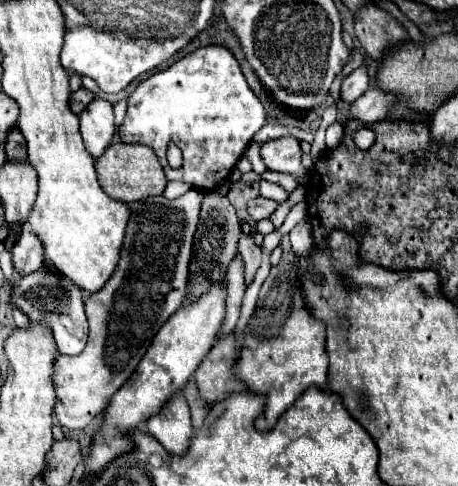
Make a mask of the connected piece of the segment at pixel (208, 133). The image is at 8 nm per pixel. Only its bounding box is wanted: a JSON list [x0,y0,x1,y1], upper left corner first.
[118,45,266,193]

